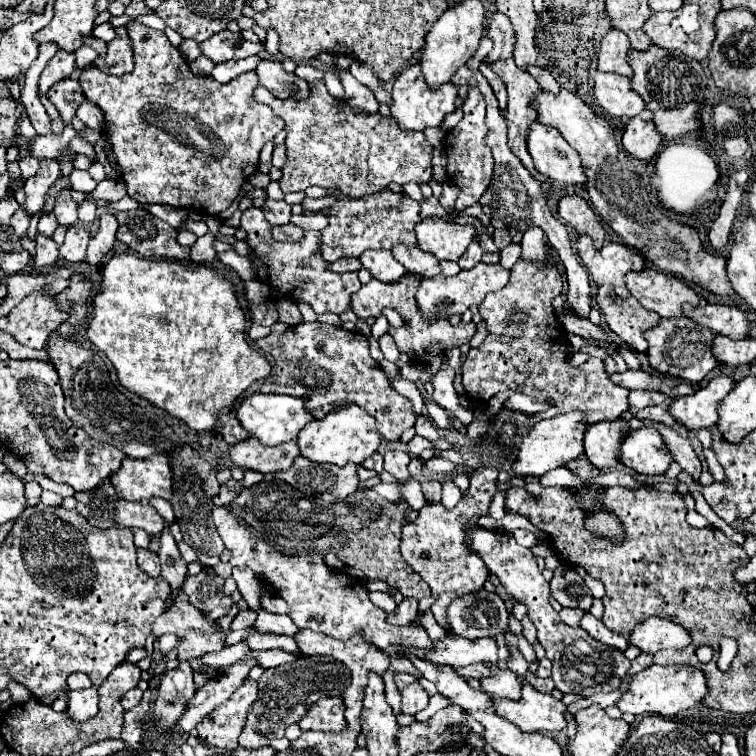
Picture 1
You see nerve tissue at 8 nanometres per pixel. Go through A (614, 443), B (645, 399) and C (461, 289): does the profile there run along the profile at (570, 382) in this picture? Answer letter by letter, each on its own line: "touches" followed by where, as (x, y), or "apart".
A: touches (604, 420)
B: touches (627, 398)
C: touches (498, 289)

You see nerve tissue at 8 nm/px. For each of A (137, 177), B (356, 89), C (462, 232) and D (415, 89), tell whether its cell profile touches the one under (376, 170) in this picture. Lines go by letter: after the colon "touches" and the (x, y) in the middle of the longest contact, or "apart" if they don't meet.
A: touches (268, 106)
B: touches (358, 109)
C: apart
D: touches (402, 127)

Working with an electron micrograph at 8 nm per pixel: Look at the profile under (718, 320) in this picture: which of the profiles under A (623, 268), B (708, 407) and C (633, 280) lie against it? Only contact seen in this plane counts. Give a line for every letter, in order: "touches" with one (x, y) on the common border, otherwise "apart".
A: apart
B: apart
C: touches (690, 304)

